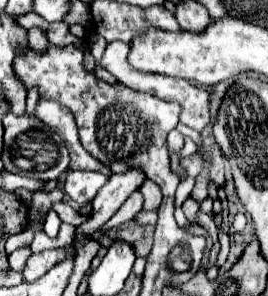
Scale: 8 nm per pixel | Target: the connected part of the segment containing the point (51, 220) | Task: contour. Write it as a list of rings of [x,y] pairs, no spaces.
[[[53,209],[50,210],[44,222],[44,232],[49,237],[55,238],[59,232],[61,223],[57,213]]]

